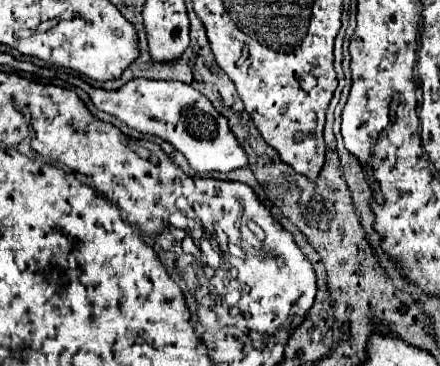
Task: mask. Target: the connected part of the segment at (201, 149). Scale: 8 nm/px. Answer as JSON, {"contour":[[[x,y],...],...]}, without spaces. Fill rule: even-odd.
{"contour":[[[59,74],[59,78],[85,90],[99,110],[115,114],[119,120],[123,120],[127,126],[135,128],[137,132],[153,134],[173,144],[175,150],[179,150],[189,160],[195,172],[209,172],[209,170],[229,172],[247,166],[247,154],[231,134],[227,118],[221,116],[201,92],[193,90],[183,82],[133,78],[119,90],[103,90],[103,88],[93,88],[91,84],[71,74]]]}

